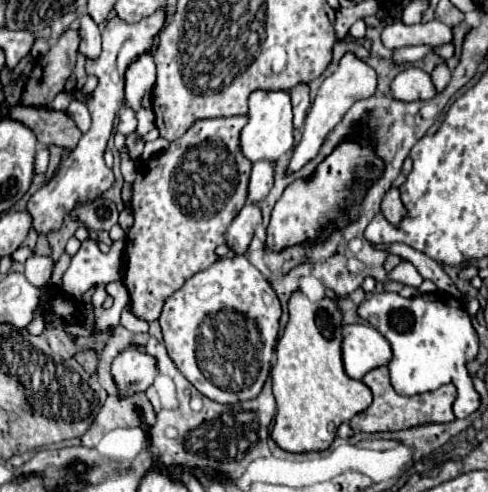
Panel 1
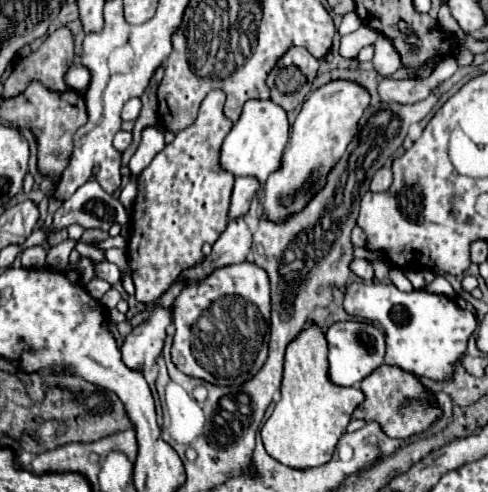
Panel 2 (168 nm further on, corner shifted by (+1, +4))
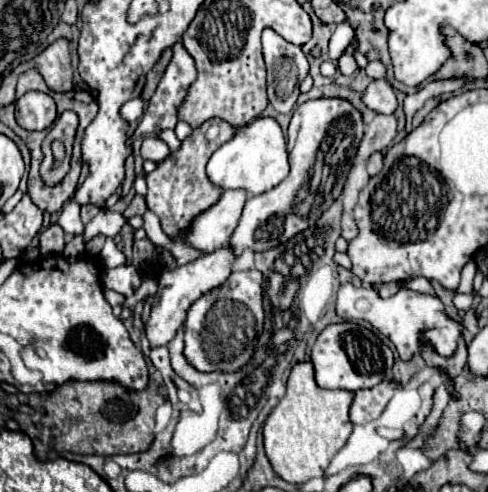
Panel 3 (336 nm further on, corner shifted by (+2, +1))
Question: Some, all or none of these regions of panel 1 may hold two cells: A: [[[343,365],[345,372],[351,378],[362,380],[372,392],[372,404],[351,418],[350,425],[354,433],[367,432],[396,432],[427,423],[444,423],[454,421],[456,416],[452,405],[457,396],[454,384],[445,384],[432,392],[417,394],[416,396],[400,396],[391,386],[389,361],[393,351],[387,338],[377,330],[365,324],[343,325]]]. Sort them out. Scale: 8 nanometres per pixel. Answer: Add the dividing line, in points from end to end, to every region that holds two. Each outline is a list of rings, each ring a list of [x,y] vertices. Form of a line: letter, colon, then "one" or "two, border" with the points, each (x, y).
A: two, border (387, 366), (380, 365), (371, 369), (362, 379)

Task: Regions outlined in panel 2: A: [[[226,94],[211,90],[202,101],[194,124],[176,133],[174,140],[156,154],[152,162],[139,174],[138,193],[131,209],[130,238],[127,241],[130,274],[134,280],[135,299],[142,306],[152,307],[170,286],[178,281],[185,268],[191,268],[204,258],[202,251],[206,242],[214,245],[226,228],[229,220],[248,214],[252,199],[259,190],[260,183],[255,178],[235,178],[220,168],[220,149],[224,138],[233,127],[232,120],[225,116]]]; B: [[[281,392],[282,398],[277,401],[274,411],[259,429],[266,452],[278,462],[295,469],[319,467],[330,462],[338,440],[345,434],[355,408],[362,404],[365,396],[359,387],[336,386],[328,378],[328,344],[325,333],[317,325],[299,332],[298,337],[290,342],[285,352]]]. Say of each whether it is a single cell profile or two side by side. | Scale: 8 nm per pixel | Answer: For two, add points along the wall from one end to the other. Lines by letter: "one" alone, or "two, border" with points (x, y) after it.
A: two, border (235, 178), (229, 199), (228, 221)
B: one

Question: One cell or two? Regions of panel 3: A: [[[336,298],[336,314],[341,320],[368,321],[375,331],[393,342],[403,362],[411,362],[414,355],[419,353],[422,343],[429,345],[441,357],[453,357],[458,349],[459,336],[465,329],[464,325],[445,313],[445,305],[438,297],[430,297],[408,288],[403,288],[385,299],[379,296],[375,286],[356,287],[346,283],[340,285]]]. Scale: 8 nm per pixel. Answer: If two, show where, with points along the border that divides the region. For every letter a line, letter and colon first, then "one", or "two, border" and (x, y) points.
A: one

